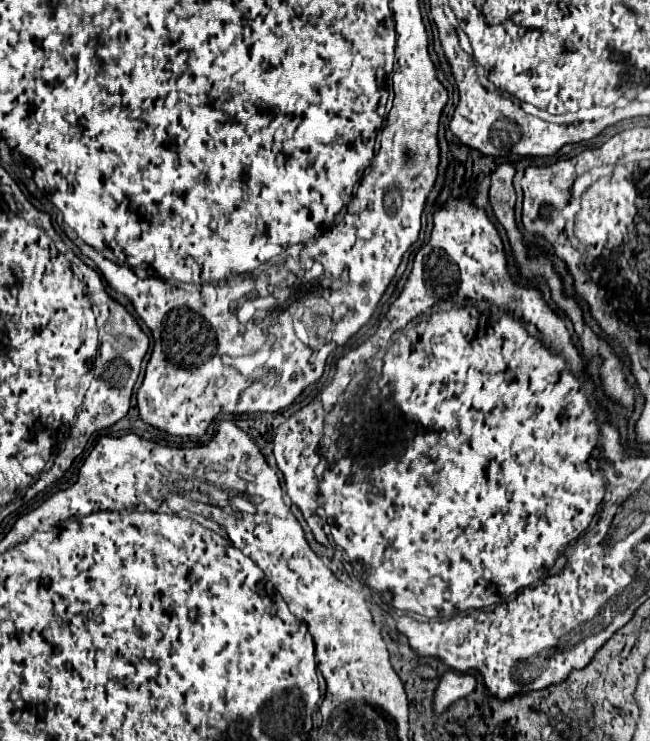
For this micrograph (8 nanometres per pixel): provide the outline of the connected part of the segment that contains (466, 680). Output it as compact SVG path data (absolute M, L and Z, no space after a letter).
M454 671L444 673L434 693L434 711L442 713L448 705L452 705L452 701L458 701L460 697L472 693L474 687L476 687L474 675L460 675Z

